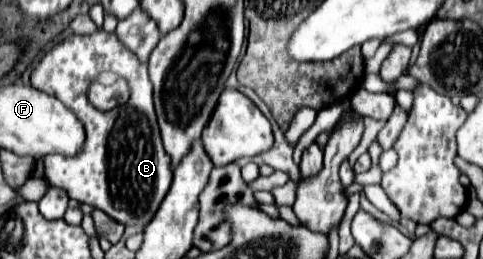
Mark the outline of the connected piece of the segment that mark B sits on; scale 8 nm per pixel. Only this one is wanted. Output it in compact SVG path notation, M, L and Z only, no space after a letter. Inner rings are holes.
M97 29L91 35L69 35L67 39L57 43L53 49L49 49L43 55L43 59L35 65L35 69L31 73L31 85L39 91L55 95L61 103L65 103L77 115L77 119L85 127L85 143L83 143L81 151L77 151L73 157L59 155L59 153L51 153L51 155L43 157L45 179L53 187L67 191L67 195L71 199L93 205L123 225L147 225L153 219L155 211L159 209L163 197L167 195L171 179L173 179L171 157L167 155L167 151L163 147L161 131L157 125L155 109L153 109L153 89L151 89L151 81L149 81L149 73L147 73L147 63L143 63L135 55L131 55L131 51L127 47L123 47L123 43L119 41L119 37L115 33ZM101 71L113 71L115 75L127 79L131 85L131 99L125 105L115 107L107 113L97 111L87 101L87 89L89 89L91 81L97 79L97 75Z

